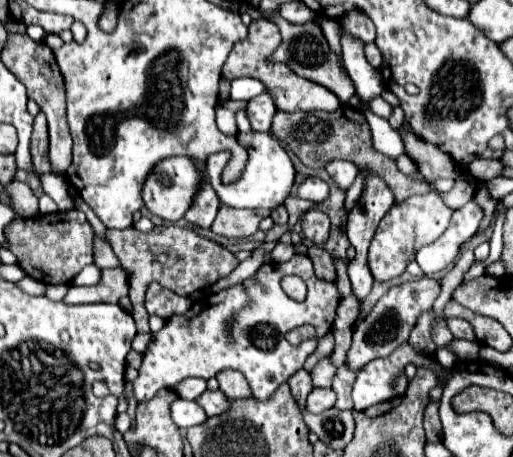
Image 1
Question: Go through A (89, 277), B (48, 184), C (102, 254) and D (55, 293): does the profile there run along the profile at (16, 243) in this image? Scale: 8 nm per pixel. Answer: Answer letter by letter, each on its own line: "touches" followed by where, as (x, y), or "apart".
A: touches (81, 270)
B: touches (66, 211)
C: touches (92, 248)
D: touches (58, 284)

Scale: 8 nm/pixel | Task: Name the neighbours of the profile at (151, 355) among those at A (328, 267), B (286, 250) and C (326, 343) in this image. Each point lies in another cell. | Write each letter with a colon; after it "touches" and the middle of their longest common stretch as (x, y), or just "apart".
A: touches (315, 273)
B: touches (283, 261)
C: touches (316, 347)

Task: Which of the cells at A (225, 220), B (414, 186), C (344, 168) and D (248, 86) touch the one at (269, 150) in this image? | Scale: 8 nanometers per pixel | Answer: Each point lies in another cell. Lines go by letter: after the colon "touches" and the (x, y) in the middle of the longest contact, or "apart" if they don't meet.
A: touches (241, 208)
B: touches (277, 138)
C: apart
D: apart

